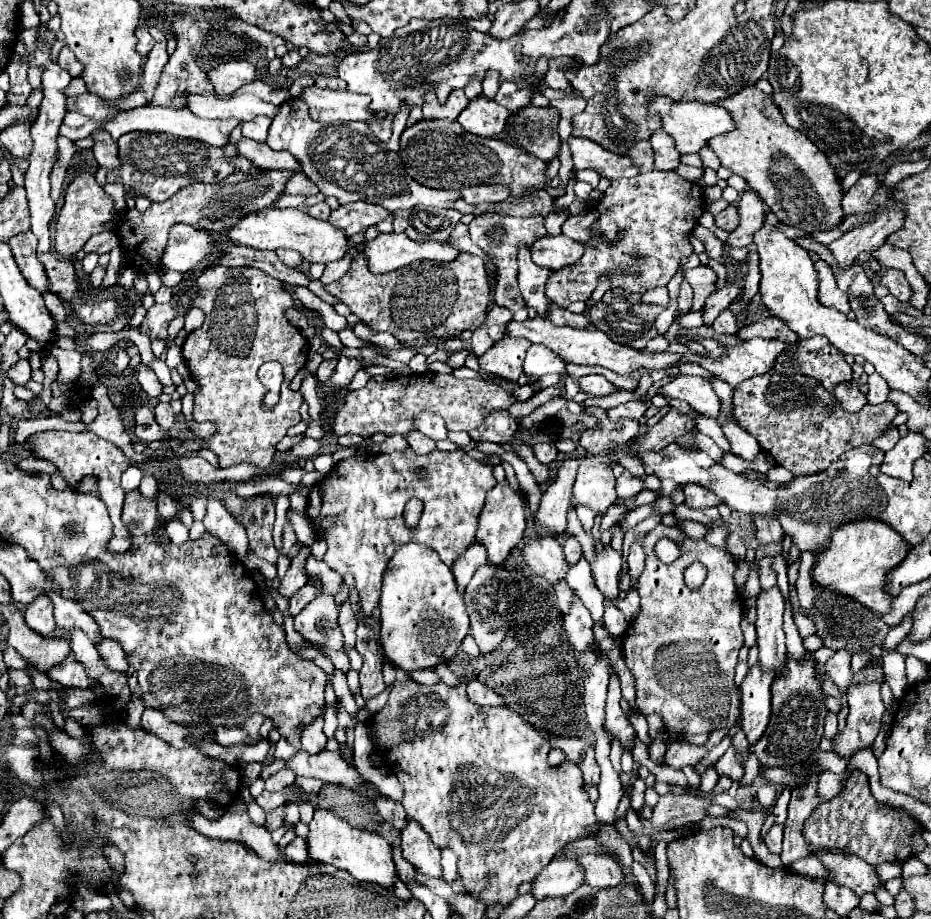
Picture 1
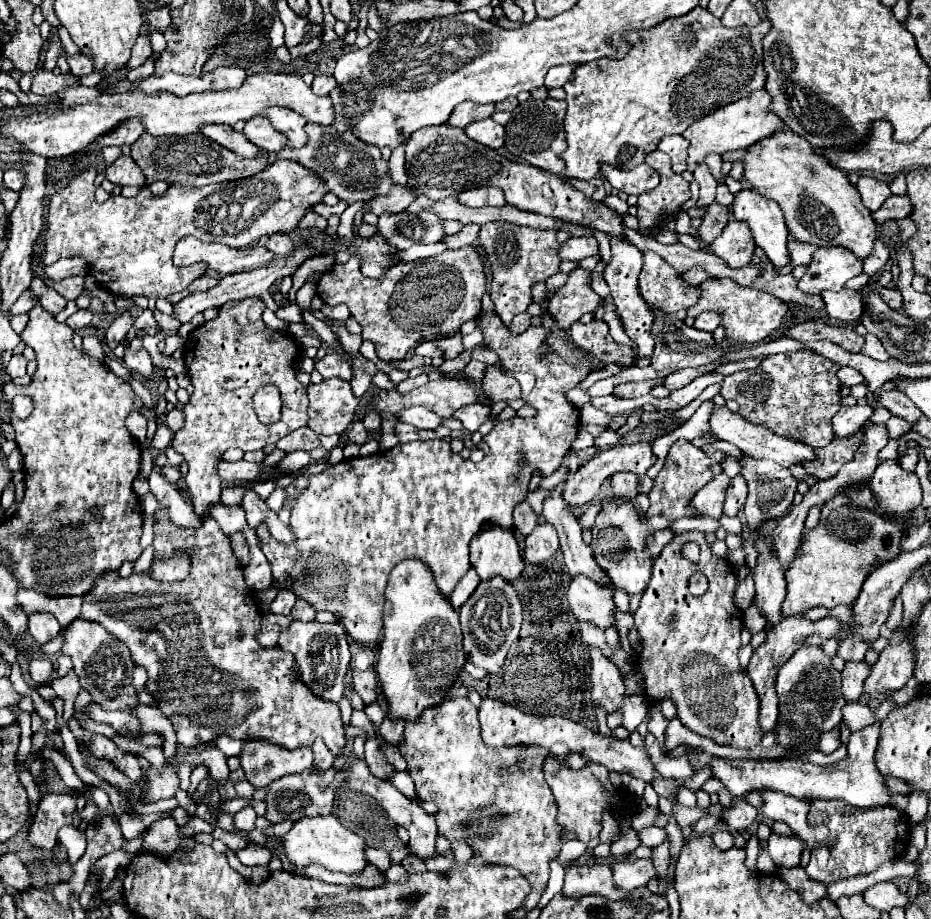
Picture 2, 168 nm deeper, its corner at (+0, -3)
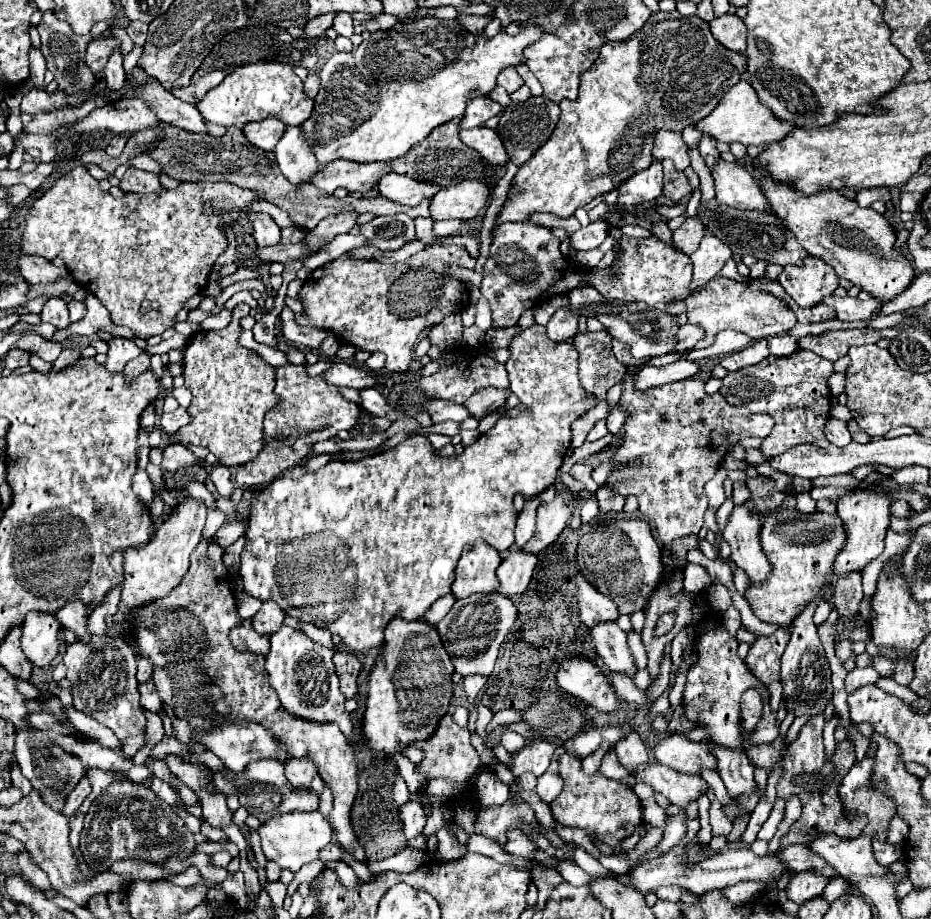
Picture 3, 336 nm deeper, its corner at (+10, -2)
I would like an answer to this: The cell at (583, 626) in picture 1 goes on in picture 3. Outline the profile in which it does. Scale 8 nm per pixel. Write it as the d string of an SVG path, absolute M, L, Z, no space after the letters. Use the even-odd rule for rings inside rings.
M632 732L626 740L618 742L618 744L614 746L614 750L616 750L616 756L618 756L620 764L622 764L630 774L634 774L634 770L638 770L638 766L650 762L648 750L646 750L642 738L640 738L636 732Z

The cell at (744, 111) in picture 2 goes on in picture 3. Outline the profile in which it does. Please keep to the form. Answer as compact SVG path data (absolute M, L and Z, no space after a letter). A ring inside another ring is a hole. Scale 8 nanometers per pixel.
M742 80L726 92L722 102L714 108L714 112L708 114L706 118L702 118L702 122L698 122L696 128L712 134L718 142L730 144L730 142L738 140L744 146L750 146L750 144L762 146L768 142L782 140L790 130L794 130L794 124L792 122L778 122L778 118L774 118L772 110L766 110L766 106L762 106L762 102L758 102L754 88L746 80Z

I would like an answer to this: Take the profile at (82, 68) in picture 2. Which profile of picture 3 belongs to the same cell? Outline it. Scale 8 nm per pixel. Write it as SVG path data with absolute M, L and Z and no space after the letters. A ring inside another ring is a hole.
M106 36L106 38L100 38L100 40L94 40L88 50L86 50L86 64L90 66L90 70L94 74L102 72L102 68L106 66L108 58L114 54L116 48L120 48L120 40L114 38L114 36Z

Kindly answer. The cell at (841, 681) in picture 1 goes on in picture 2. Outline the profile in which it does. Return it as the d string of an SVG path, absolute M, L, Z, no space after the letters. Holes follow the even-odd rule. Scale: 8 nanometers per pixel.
M846 661L842 669L842 695L846 703L854 703L860 699L860 689L868 675L870 665L866 665L864 661Z

